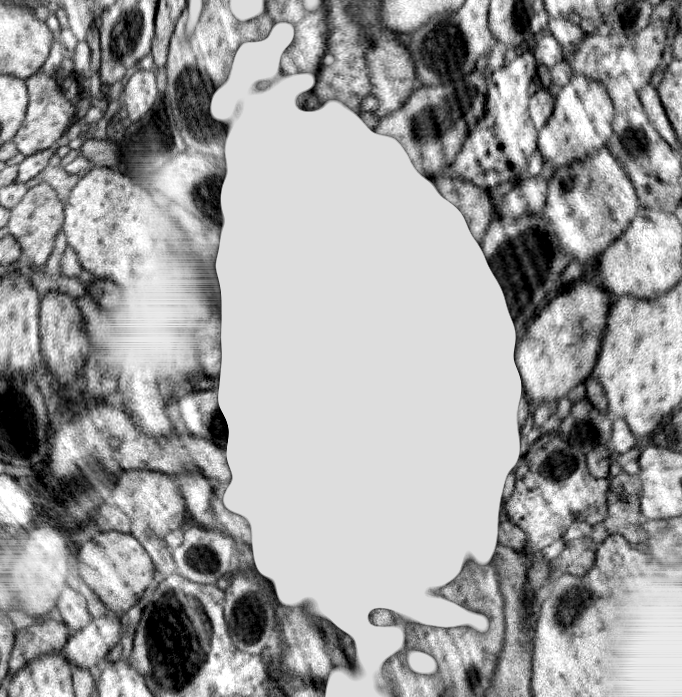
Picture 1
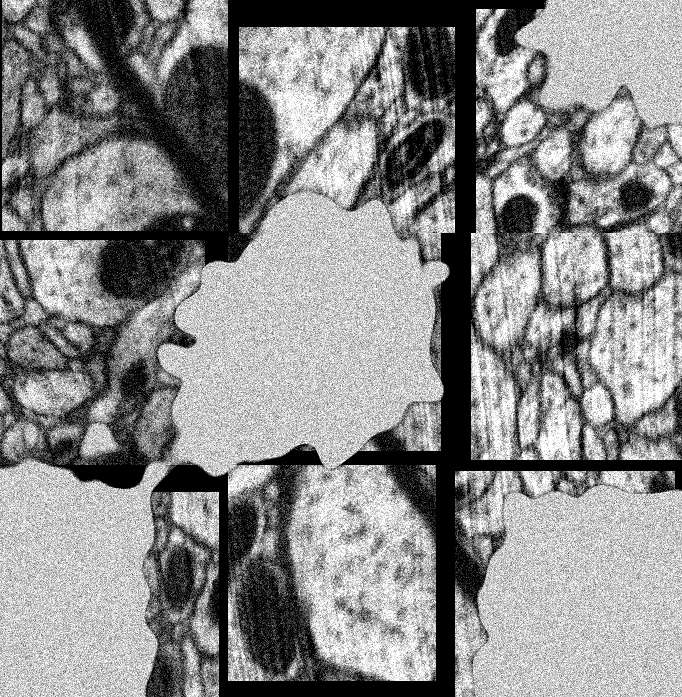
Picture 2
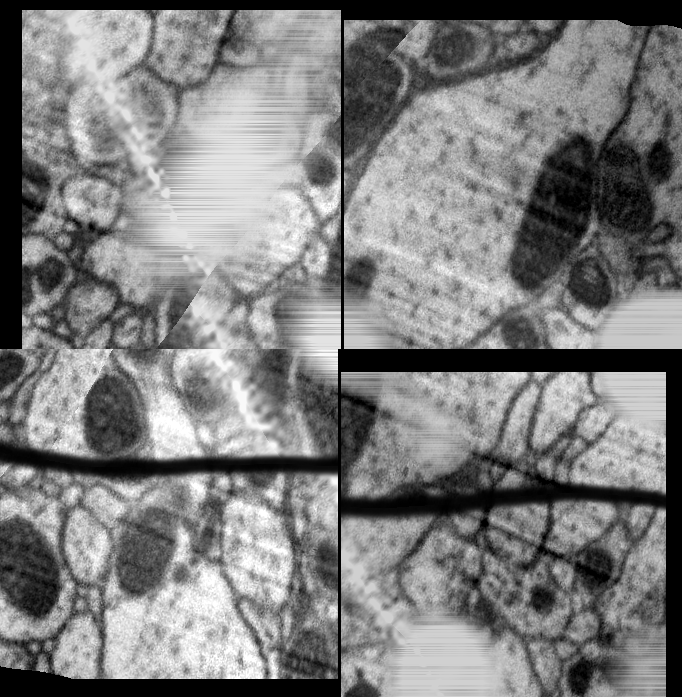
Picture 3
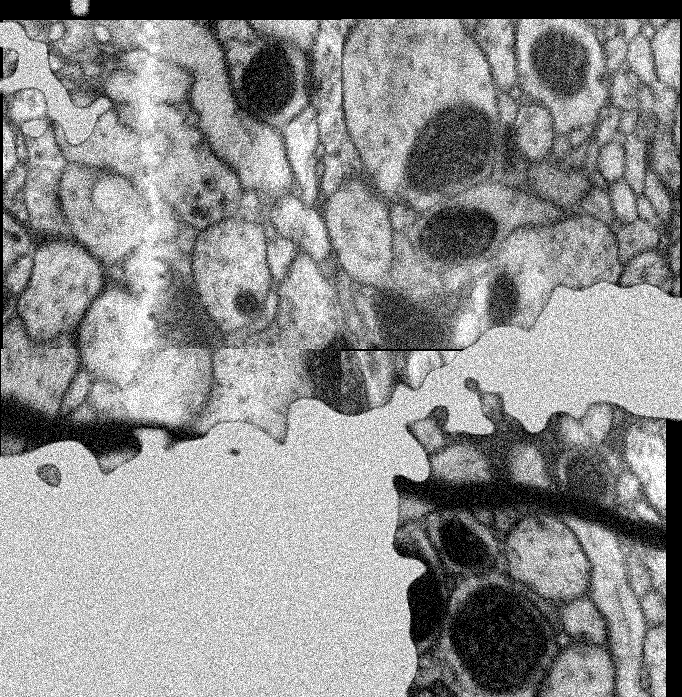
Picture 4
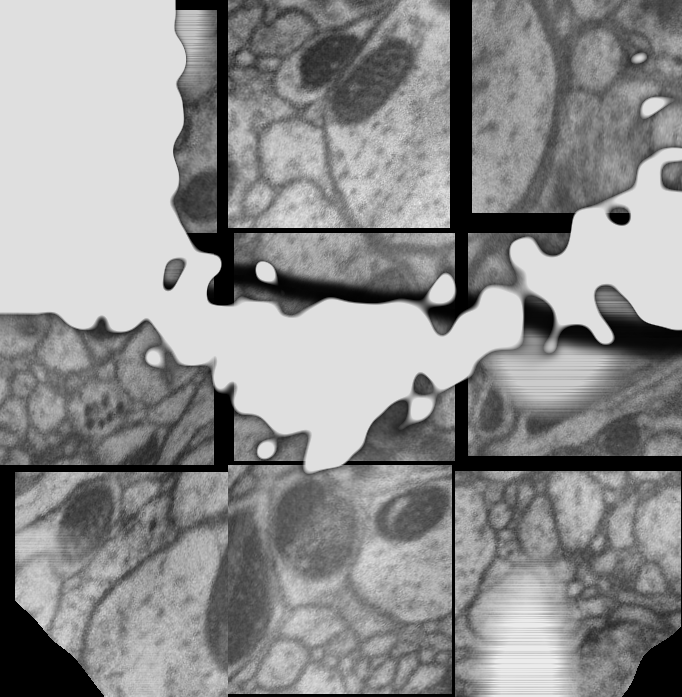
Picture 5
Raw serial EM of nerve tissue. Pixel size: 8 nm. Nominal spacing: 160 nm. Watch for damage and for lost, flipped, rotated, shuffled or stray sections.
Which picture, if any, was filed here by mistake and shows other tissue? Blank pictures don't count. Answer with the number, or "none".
none

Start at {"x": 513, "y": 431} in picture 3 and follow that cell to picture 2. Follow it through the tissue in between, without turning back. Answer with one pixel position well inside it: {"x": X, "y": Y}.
{"x": 529, "y": 415}

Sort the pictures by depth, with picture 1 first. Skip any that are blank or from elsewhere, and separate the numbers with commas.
1, 4, 5, 2, 3

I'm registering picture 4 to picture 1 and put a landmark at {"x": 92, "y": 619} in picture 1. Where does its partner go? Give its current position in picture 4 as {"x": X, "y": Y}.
{"x": 613, "y": 615}

